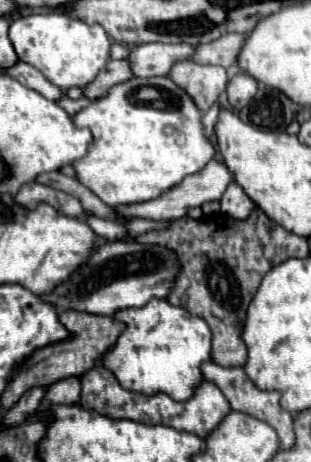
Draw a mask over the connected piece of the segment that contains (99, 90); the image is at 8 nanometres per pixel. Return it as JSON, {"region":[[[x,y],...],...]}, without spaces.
{"region":[[[109,60],[105,64],[105,68],[95,76],[95,80],[83,88],[83,96],[89,100],[97,100],[97,98],[105,96],[111,86],[115,86],[123,80],[129,80],[131,76],[133,74],[131,74],[127,60]]]}

